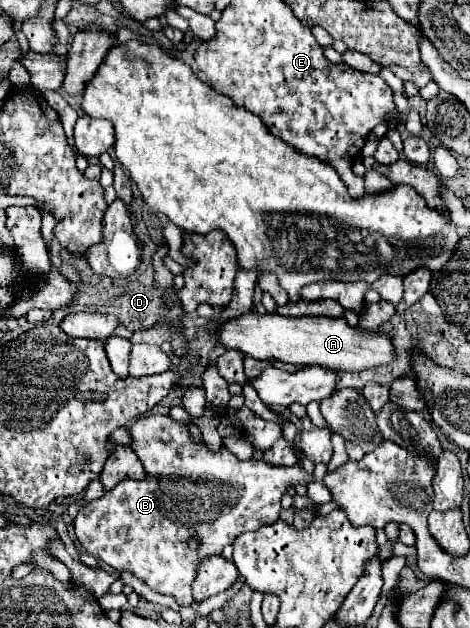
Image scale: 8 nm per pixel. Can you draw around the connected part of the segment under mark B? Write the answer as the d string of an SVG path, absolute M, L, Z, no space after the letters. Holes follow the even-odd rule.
M144 415L128 427L128 433L132 437L130 449L142 461L146 477L142 481L120 481L104 497L86 503L74 519L76 539L86 549L86 553L102 559L120 573L130 571L158 593L174 595L178 605L194 603L190 585L202 557L220 555L222 549L228 543L234 543L238 535L276 523L280 517L282 495L286 495L290 487L310 485L314 481L314 477L300 465L280 467L262 459L242 461L224 445L220 451L212 451L204 441L194 439L184 423L178 423L168 415ZM190 539L198 539L196 549L188 547Z

